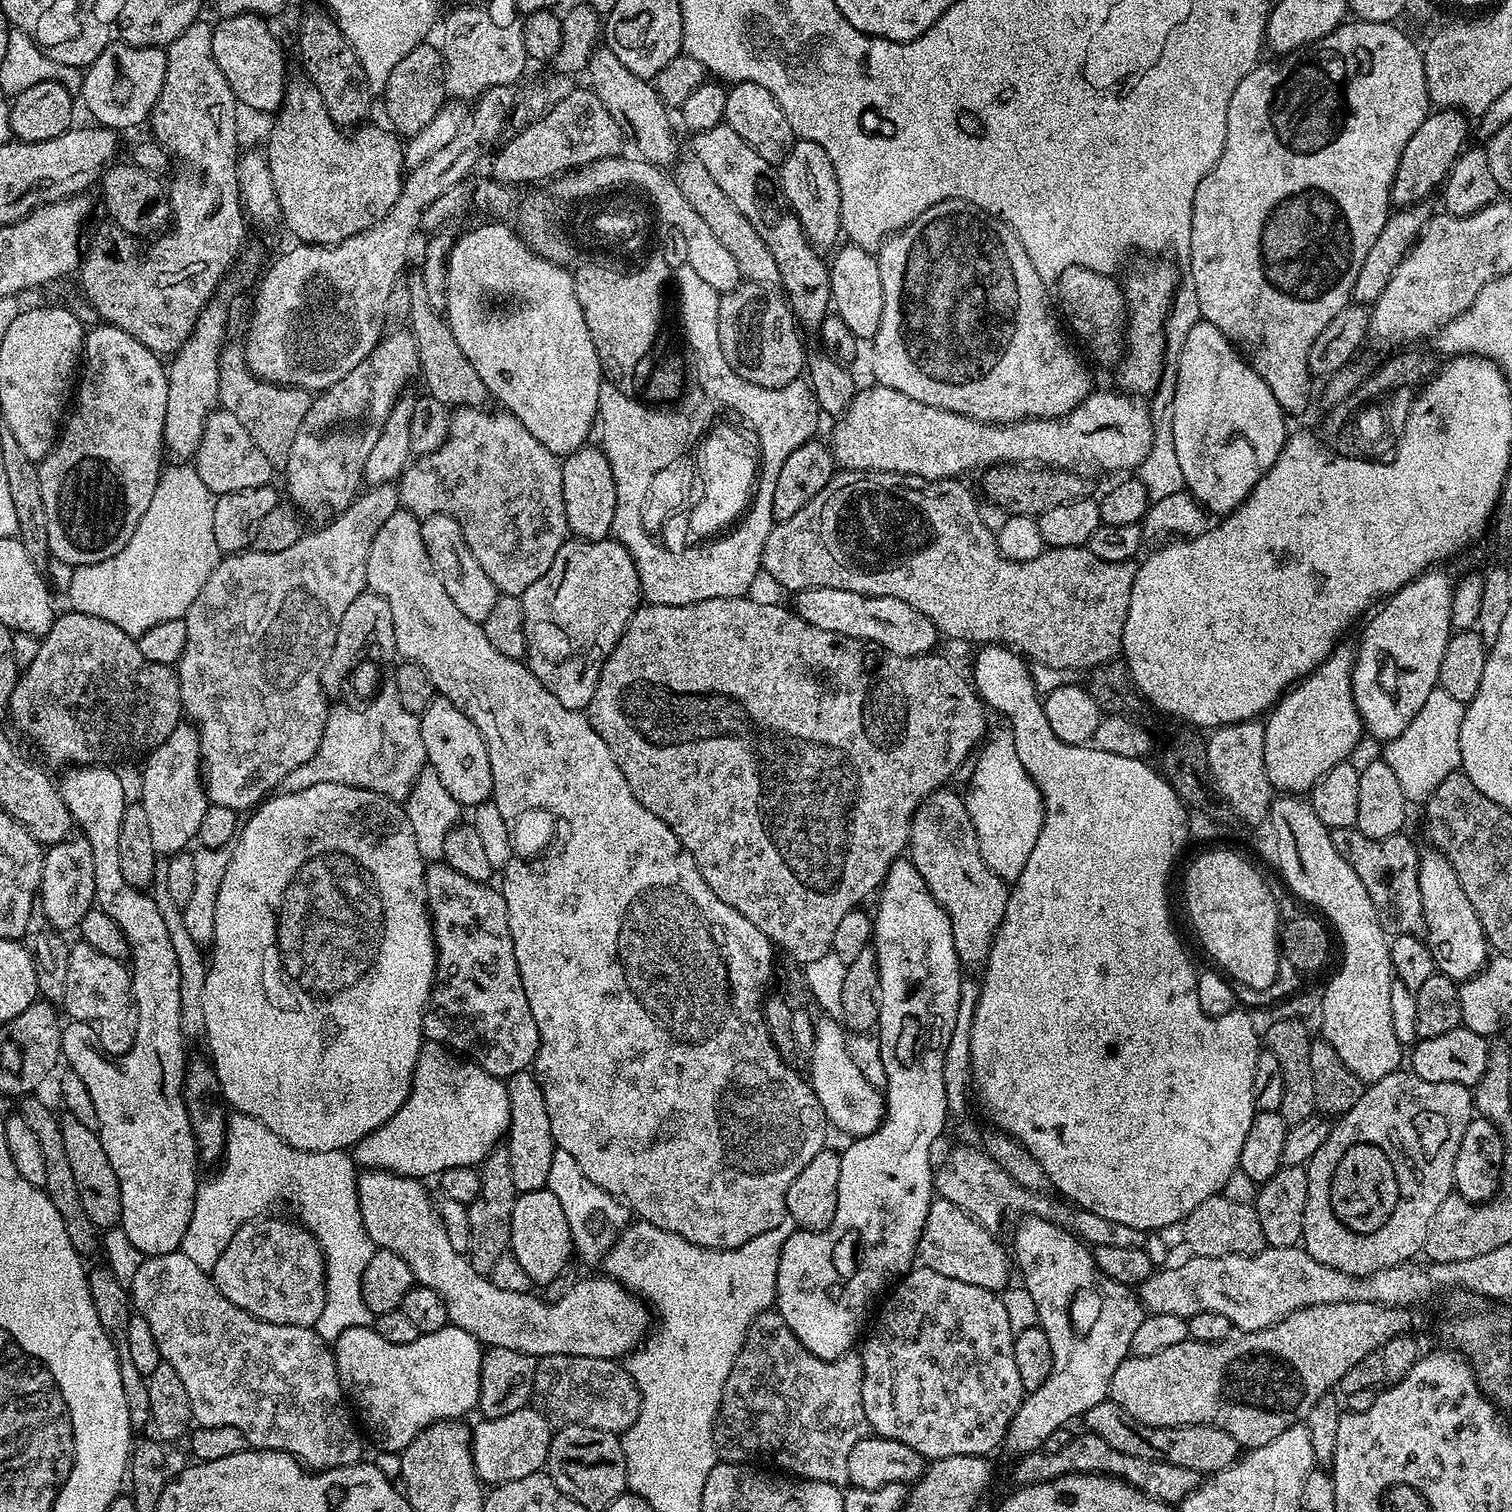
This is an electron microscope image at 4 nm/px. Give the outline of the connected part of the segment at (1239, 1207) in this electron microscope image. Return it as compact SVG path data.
M1217 1194L1206 1198L1202 1206L1198 1206L1182 1222L1186 1230L1184 1239L1187 1251L1194 1256L1209 1256L1218 1258L1219 1256L1253 1256L1266 1247L1264 1235L1262 1234L1262 1222L1258 1222L1258 1214L1252 1204L1242 1202L1230 1202L1223 1194Z

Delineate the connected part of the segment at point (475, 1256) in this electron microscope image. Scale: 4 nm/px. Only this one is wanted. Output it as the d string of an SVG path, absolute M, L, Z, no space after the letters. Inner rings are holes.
M497 1146L484 1157L479 1165L480 1189L478 1198L468 1205L470 1218L470 1246L466 1253L470 1266L480 1276L488 1276L494 1270L494 1262L502 1253L509 1251L512 1242L512 1215L518 1195L514 1178L510 1178L510 1150Z

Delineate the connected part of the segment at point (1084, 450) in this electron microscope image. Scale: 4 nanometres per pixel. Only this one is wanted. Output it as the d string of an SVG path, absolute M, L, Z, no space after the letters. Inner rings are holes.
M873 383L872 388L861 387L857 391L855 398L850 402L850 406L845 410L843 416L835 421L836 429L832 432L832 440L830 439L830 447L832 457L835 458L837 465L841 469L851 470L854 472L908 472L911 476L921 476L927 480L950 480L953 478L963 477L963 472L972 472L975 468L979 470L987 470L995 468L997 464L1026 464L1031 465L1035 462L1040 466L1051 466L1057 470L1066 472L1079 472L1089 478L1095 477L1095 472L1124 472L1120 474L1128 474L1131 470L1139 469L1141 462L1150 454L1150 446L1152 445L1152 414L1149 405L1143 399L1133 398L1119 390L1111 390L1112 392L1099 392L1093 390L1089 392L1087 398L1074 410L1070 410L1068 415L1059 418L1029 418L1027 420L1017 420L1010 424L987 424L985 420L975 420L969 416L962 414L954 414L947 412L941 408L934 406L926 406L922 402L918 402L914 398L902 394L902 390L890 390L890 386L885 384Z

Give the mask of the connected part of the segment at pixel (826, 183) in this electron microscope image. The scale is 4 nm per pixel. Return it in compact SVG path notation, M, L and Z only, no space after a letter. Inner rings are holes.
M797 139L790 154L778 165L778 183L784 199L792 207L792 213L798 218L809 244L825 250L841 235L840 211L842 198L838 190L838 178L826 150L818 142Z

